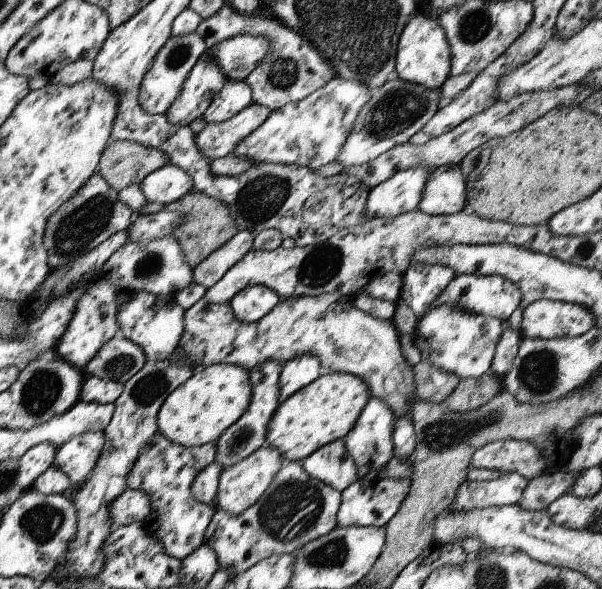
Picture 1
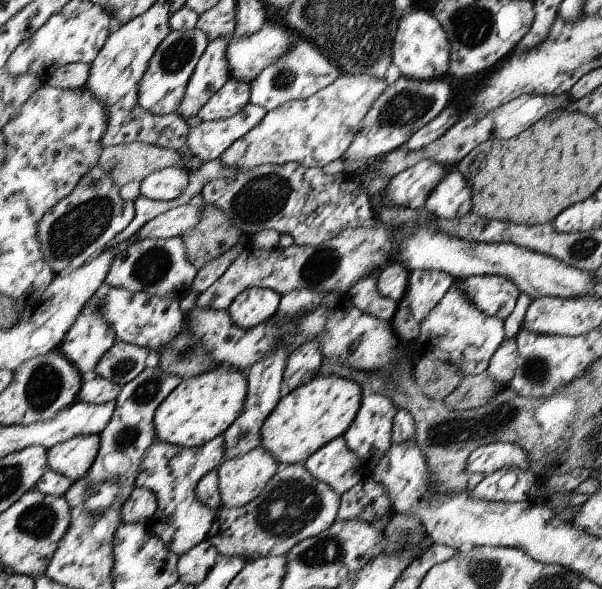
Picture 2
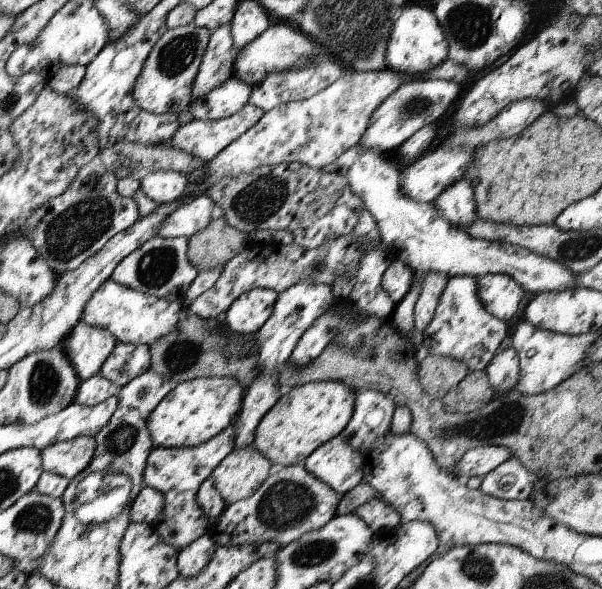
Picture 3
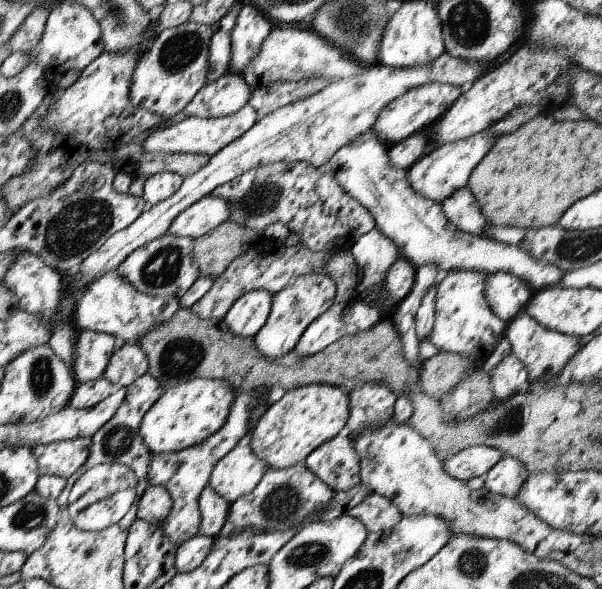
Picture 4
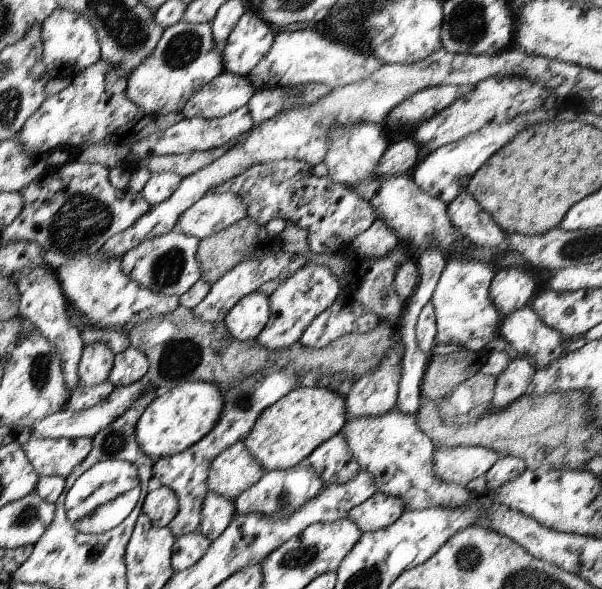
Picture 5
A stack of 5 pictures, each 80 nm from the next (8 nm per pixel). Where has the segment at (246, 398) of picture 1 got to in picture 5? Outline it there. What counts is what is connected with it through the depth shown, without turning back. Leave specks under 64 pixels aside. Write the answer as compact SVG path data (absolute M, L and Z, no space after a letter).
M187 381L160 391L137 419L134 437L145 456L156 460L179 454L201 440L217 422L222 411L224 394L221 381Z

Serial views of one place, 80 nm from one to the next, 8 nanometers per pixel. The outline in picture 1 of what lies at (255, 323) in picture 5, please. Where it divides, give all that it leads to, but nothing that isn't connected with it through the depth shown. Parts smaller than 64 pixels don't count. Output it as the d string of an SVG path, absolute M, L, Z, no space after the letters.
M251 285L234 294L228 305L238 321L252 323L267 314L279 299L277 293L265 285Z

